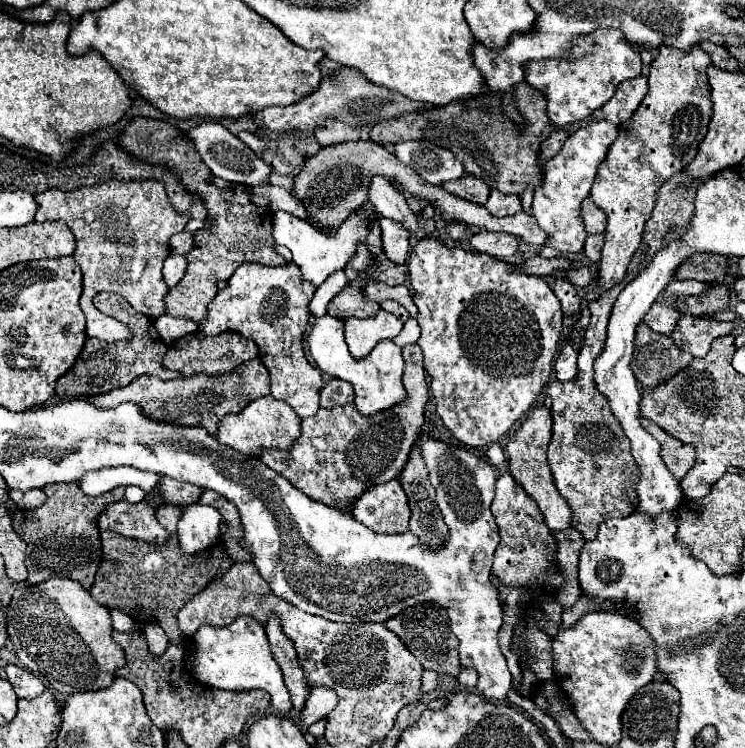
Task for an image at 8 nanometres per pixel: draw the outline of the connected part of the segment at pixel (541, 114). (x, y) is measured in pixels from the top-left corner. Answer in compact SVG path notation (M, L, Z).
M526 81L514 85L512 101L524 119L522 125L516 125L502 109L502 93L488 93L488 99L488 107L484 107L482 97L478 97L470 101L452 101L444 107L410 113L394 121L382 121L372 127L370 141L382 147L388 147L390 143L396 145L406 139L432 141L434 145L452 151L454 157L464 165L466 173L486 181L490 189L512 195L522 195L526 189L540 189L544 181L544 171L538 165L540 143L554 131L550 117L546 117L546 97Z

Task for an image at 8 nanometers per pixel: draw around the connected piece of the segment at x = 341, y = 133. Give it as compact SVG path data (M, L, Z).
M328 119L322 123L320 129L316 129L316 139L322 147L328 147L328 145L338 145L338 143L344 143L344 141L358 141L360 135L356 133L356 129L352 129L350 125L338 121L338 119Z

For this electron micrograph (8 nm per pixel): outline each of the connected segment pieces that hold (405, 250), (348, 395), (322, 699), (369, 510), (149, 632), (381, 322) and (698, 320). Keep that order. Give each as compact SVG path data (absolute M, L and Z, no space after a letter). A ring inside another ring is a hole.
M382 217L380 229L382 229L382 249L384 255L398 265L404 265L410 253L410 235L406 229L402 229L398 223Z
M330 379L320 395L320 407L336 407L354 401L352 385L342 379Z
M316 687L310 691L310 697L304 705L304 709L300 711L300 725L304 729L308 729L312 723L316 723L318 719L328 717L328 713L336 707L338 697L334 695L334 691L324 689L324 687Z
M398 479L378 483L350 503L356 521L376 533L406 533L410 519L408 497Z
M148 623L144 629L144 635L148 639L148 645L150 645L150 651L154 655L162 655L168 647L168 637L164 633L164 629L160 625L154 625L154 623Z
M380 309L376 317L370 319L346 319L346 343L354 357L364 357L374 349L374 345L382 339L394 339L402 331L402 321L398 321L392 313Z
M682 315L680 325L676 329L678 331L674 333L674 343L682 351L692 353L694 357L702 357L716 337L728 335L728 323L712 317Z

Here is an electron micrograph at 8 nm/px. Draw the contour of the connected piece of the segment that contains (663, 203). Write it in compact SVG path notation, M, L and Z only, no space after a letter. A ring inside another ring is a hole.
M678 173L670 177L658 191L656 207L644 227L644 241L648 243L646 263L652 259L656 251L680 239L690 225L690 217L694 211L696 185L690 183L688 191L678 191L678 185L682 181L686 181L686 177Z

